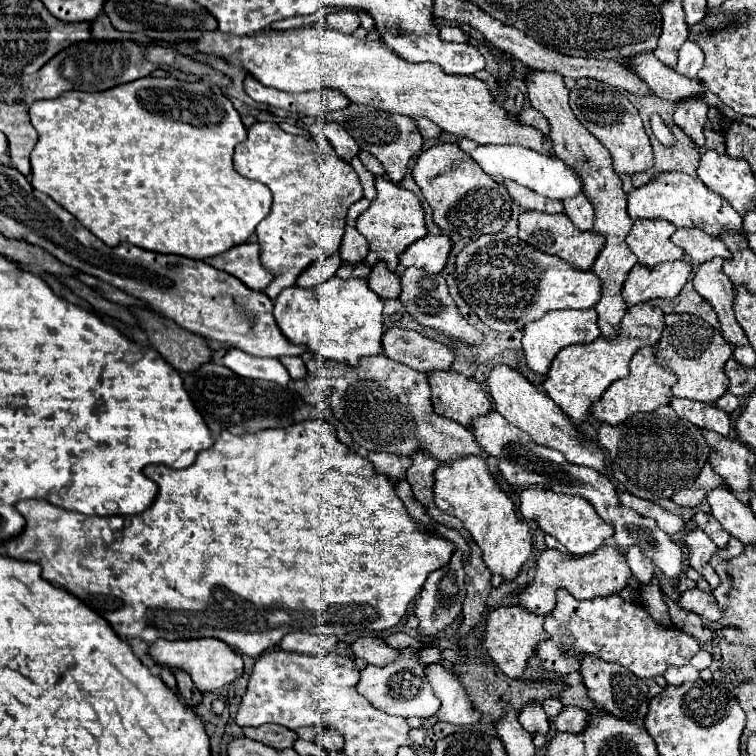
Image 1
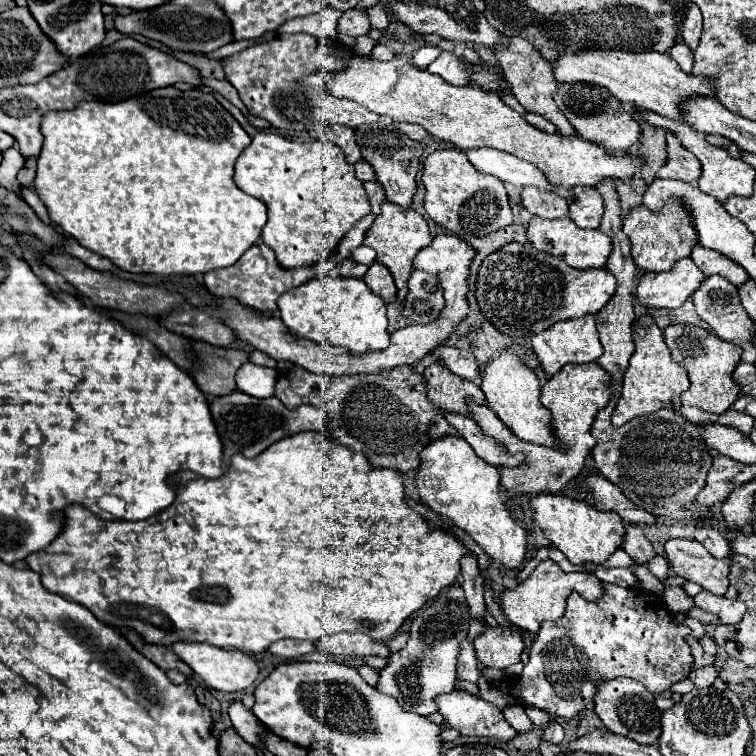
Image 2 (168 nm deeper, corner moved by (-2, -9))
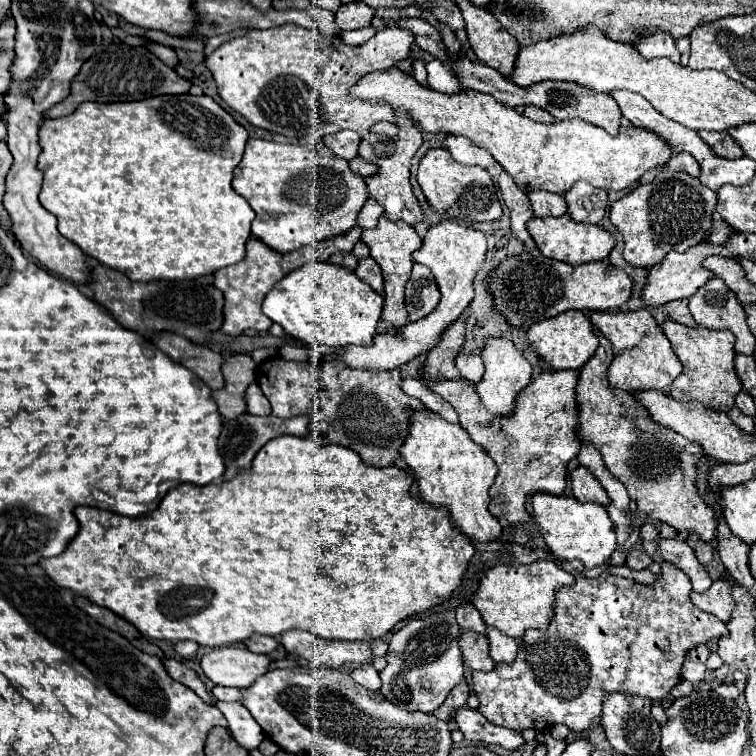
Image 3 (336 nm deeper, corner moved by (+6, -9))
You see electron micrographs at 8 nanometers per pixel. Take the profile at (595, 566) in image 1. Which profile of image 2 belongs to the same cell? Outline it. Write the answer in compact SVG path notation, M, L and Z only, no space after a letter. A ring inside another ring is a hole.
M546 559L532 571L526 581L518 583L514 589L504 589L504 593L500 595L500 609L510 625L516 625L518 629L524 629L528 633L538 633L542 621L558 621L564 615L566 599L572 591L578 591L588 601L594 601L596 597L600 597L600 593L604 593L602 581L596 575L564 573L554 561Z

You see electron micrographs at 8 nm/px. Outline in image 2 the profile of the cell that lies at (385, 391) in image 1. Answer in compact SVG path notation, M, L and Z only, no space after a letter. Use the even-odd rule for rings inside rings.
M304 367L282 371L274 395L288 407L316 405L326 413L328 429L336 441L360 451L374 467L394 467L400 473L420 465L420 449L444 435L458 435L448 425L442 409L426 397L426 383L412 367L396 367L376 375L320 375Z

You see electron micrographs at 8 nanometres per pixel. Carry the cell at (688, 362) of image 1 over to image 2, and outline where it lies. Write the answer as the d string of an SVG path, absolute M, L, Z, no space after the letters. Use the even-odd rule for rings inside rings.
M670 325L664 329L664 341L672 351L672 359L688 369L690 389L682 393L682 405L694 405L708 413L724 413L740 397L740 387L734 383L732 373L740 361L742 349L734 343L722 341L712 331L694 325Z

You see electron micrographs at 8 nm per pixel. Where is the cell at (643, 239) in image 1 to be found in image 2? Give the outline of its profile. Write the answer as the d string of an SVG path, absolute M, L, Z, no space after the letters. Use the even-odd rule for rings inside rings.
M668 199L666 205L658 213L646 209L644 205L638 205L638 207L630 209L630 213L626 215L626 219L624 219L624 233L628 235L628 239L632 243L634 263L638 267L642 267L644 271L658 273L658 271L672 269L672 265L678 259L690 257L692 247L698 243L698 235L696 235L694 223L692 223L692 215L680 203L682 201Z

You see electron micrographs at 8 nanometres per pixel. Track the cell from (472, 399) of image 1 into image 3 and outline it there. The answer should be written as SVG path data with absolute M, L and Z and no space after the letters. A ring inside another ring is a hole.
M460 317L454 325L450 325L442 333L438 345L428 353L420 377L428 383L442 379L462 379L454 365L454 357L458 355L462 343L464 343L464 317Z

